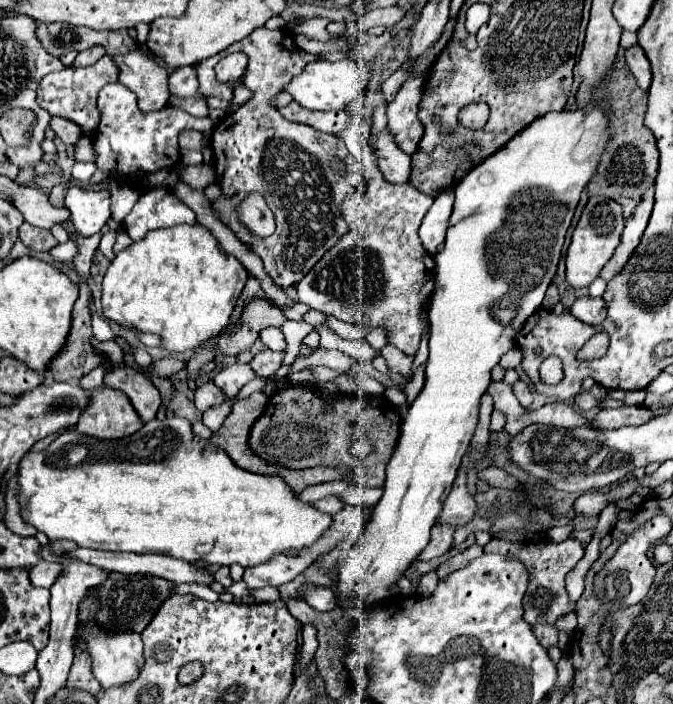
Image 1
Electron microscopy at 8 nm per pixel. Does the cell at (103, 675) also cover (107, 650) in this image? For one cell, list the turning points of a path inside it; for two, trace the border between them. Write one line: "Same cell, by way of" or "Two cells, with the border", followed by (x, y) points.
Same cell, by way of (109, 662)

